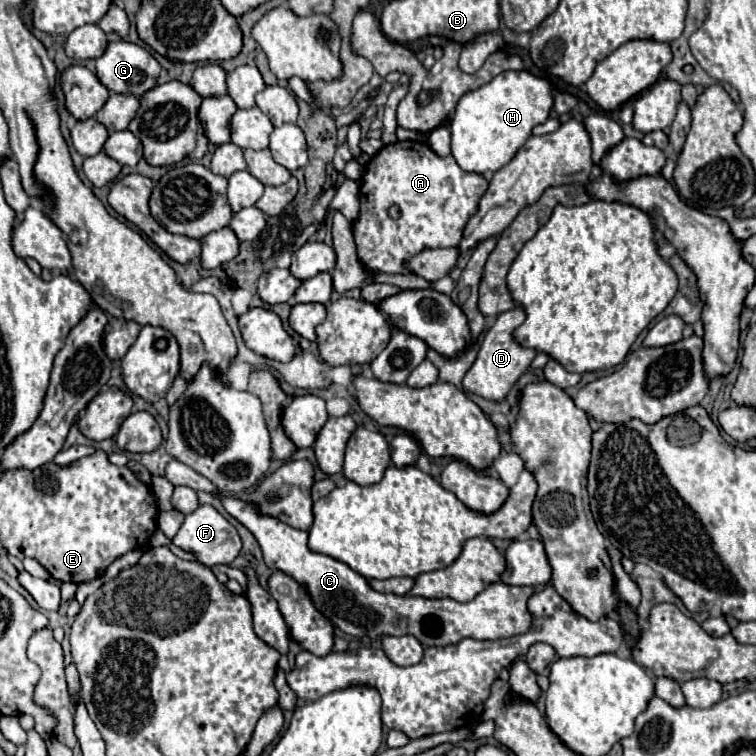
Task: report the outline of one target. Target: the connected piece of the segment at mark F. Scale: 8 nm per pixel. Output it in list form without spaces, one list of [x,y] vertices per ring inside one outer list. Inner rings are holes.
[[[199,505],[191,515],[185,517],[181,523],[177,535],[171,539],[177,547],[181,547],[187,553],[193,553],[195,559],[207,567],[215,565],[229,565],[241,551],[241,539],[237,529],[211,505]]]

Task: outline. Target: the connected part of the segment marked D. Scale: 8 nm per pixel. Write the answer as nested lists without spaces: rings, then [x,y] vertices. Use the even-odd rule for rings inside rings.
[[[515,307],[511,311],[505,311],[497,317],[495,325],[487,331],[481,347],[479,347],[479,353],[477,353],[477,359],[475,363],[471,365],[471,369],[467,371],[467,375],[463,377],[463,387],[465,391],[469,393],[475,393],[475,395],[481,395],[489,401],[503,401],[507,397],[507,393],[511,391],[511,387],[517,383],[517,379],[529,369],[531,361],[535,359],[535,351],[533,349],[525,349],[521,347],[515,339],[513,339],[513,331],[525,321],[525,313],[521,307]]]

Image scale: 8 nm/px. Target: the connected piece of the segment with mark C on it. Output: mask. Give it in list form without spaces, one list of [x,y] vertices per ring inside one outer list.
[[[223,497],[223,507],[227,509],[229,515],[233,515],[239,523],[243,523],[259,541],[261,549],[263,549],[263,557],[265,563],[271,569],[279,569],[285,571],[287,575],[291,575],[293,579],[297,579],[299,583],[307,585],[315,607],[327,617],[331,619],[331,623],[335,627],[339,627],[343,633],[353,635],[353,637],[383,637],[383,635],[413,635],[415,639],[419,639],[419,643],[423,647],[431,647],[431,645],[451,645],[451,643],[459,643],[461,639],[479,639],[479,641],[495,641],[495,639],[503,639],[503,637],[513,637],[513,635],[521,635],[529,629],[531,625],[531,613],[527,611],[527,599],[531,597],[533,589],[531,587],[513,587],[513,585],[505,585],[501,581],[487,585],[473,601],[467,603],[459,603],[455,599],[425,599],[425,597],[401,597],[401,595],[391,595],[391,593],[377,593],[369,587],[367,579],[361,577],[359,573],[355,573],[351,567],[347,567],[345,563],[331,559],[327,555],[319,555],[313,553],[307,547],[307,533],[293,529],[285,523],[281,523],[279,519],[273,517],[263,517],[255,511],[255,507],[251,503],[245,503],[243,499],[237,497]]]

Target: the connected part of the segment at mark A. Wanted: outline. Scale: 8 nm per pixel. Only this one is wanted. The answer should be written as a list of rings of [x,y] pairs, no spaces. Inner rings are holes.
[[[397,141],[393,145],[385,145],[371,161],[365,165],[363,185],[361,185],[361,215],[353,223],[355,243],[359,259],[365,263],[369,271],[385,271],[385,273],[407,273],[405,261],[423,251],[435,247],[455,247],[463,237],[463,227],[477,211],[477,203],[487,189],[487,179],[481,173],[463,171],[451,155],[439,157],[421,141]],[[391,205],[401,207],[401,217],[391,219],[387,209]]]

